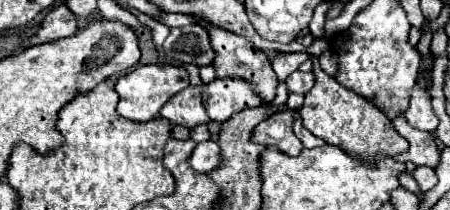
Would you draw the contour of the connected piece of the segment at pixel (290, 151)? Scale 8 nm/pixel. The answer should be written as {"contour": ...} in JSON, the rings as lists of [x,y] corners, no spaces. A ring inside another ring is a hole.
{"contour":[[[292,109],[282,111],[282,113],[274,113],[254,127],[250,141],[256,145],[262,145],[262,147],[276,147],[284,155],[296,157],[302,151],[302,143],[294,135],[292,125],[294,125],[294,111]]]}

